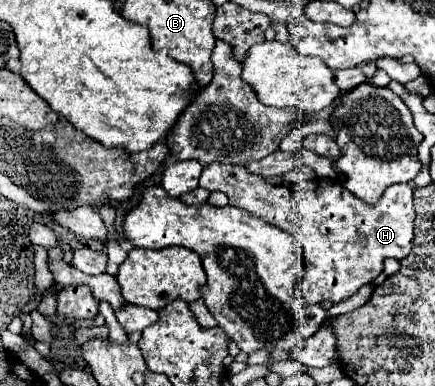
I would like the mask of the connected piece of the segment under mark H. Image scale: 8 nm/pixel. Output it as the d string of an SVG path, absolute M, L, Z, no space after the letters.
M214 162L202 170L200 186L214 192L220 190L228 196L228 204L246 210L252 216L266 220L268 224L292 234L296 242L302 246L304 262L302 262L302 296L308 304L320 304L322 300L340 302L350 298L358 288L370 284L384 266L386 258L402 260L410 254L414 246L414 204L412 204L412 186L410 184L396 184L388 186L376 206L368 206L360 202L354 194L348 194L338 182L334 180L304 180L304 184L290 184L290 186L270 186L264 178L256 178L256 174L248 174L246 166L240 164L222 164Z

